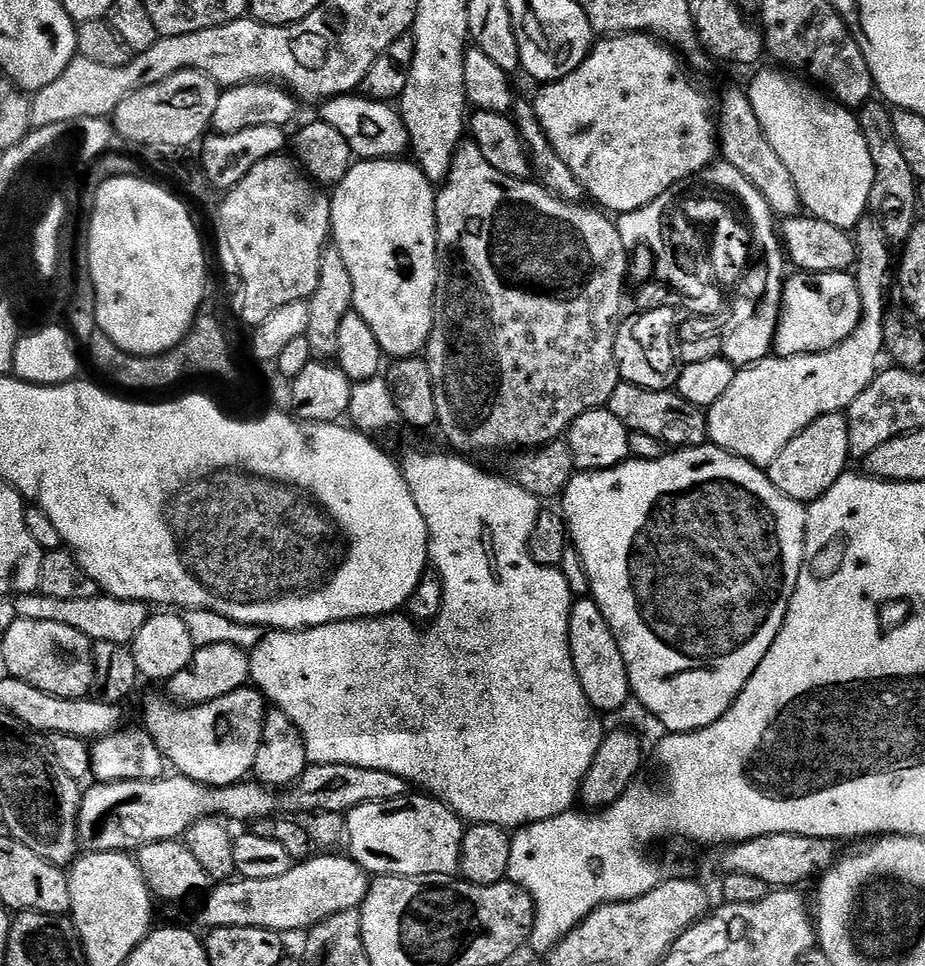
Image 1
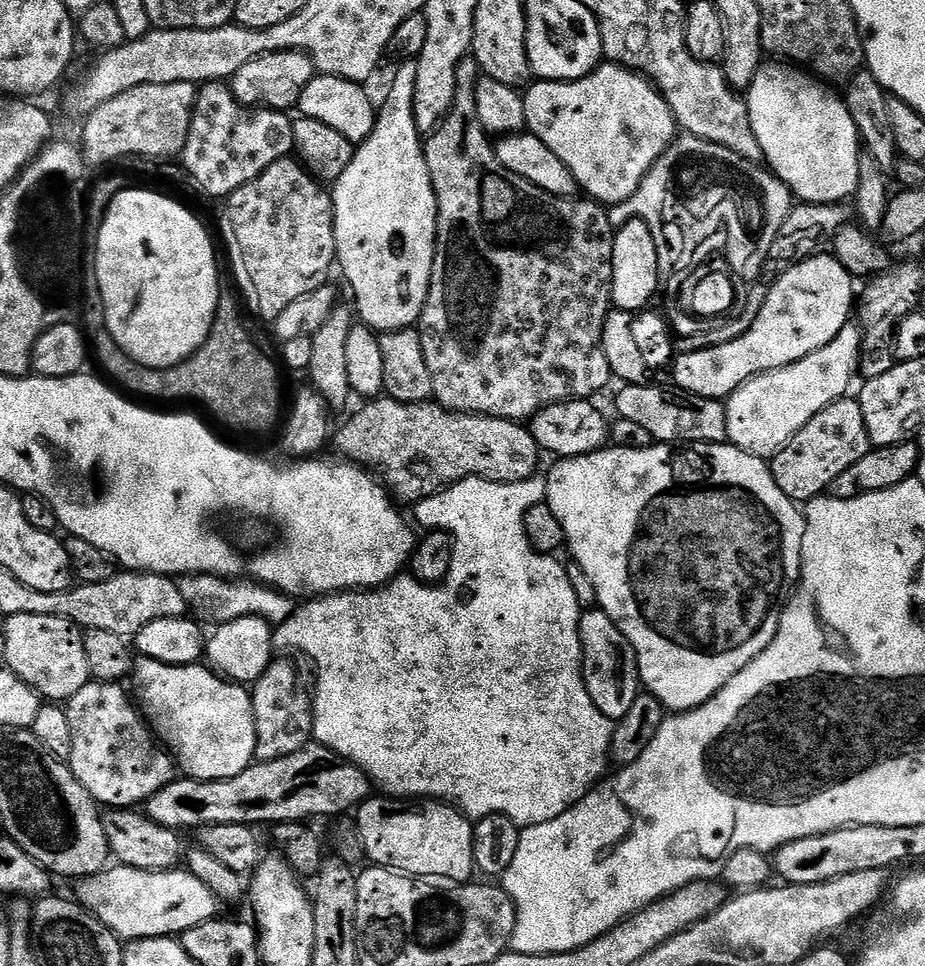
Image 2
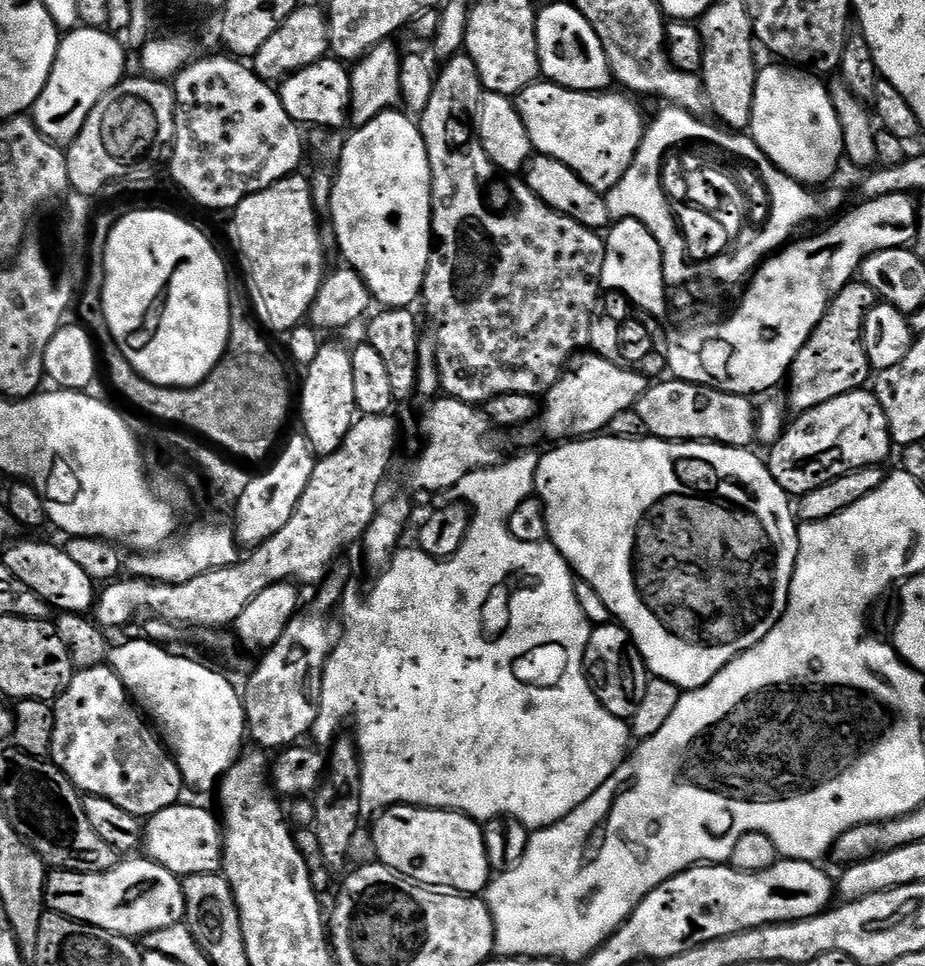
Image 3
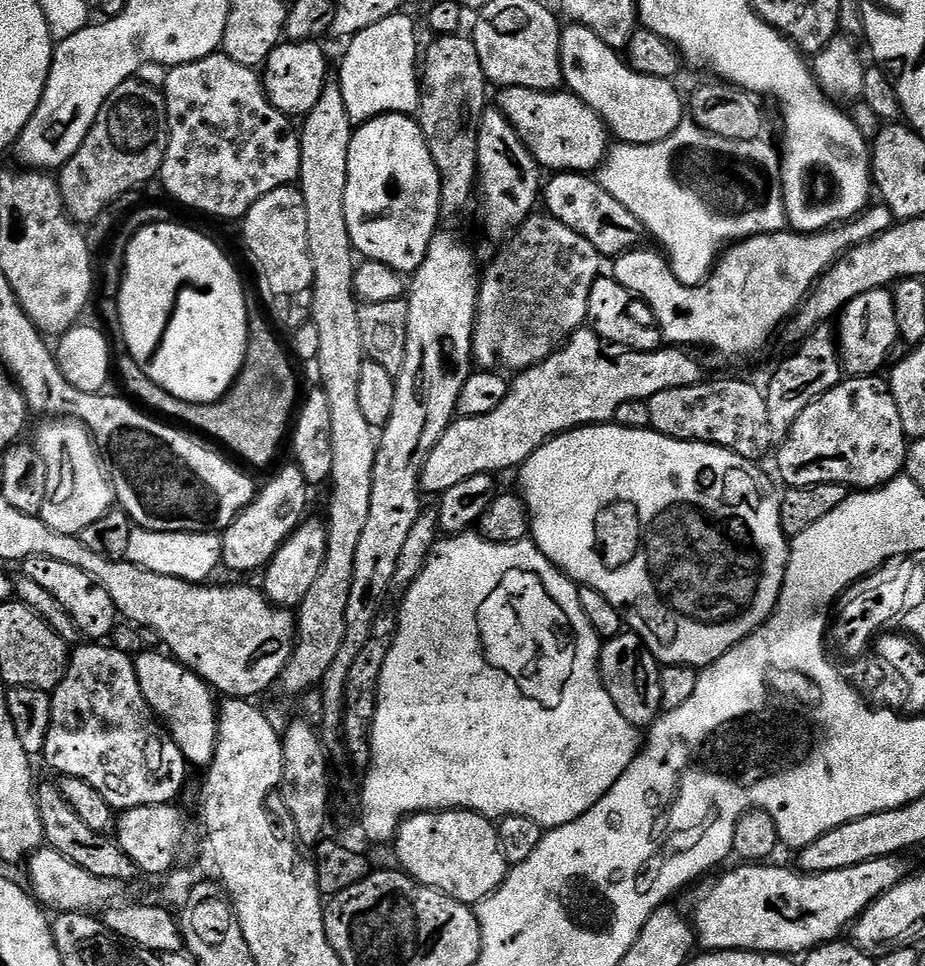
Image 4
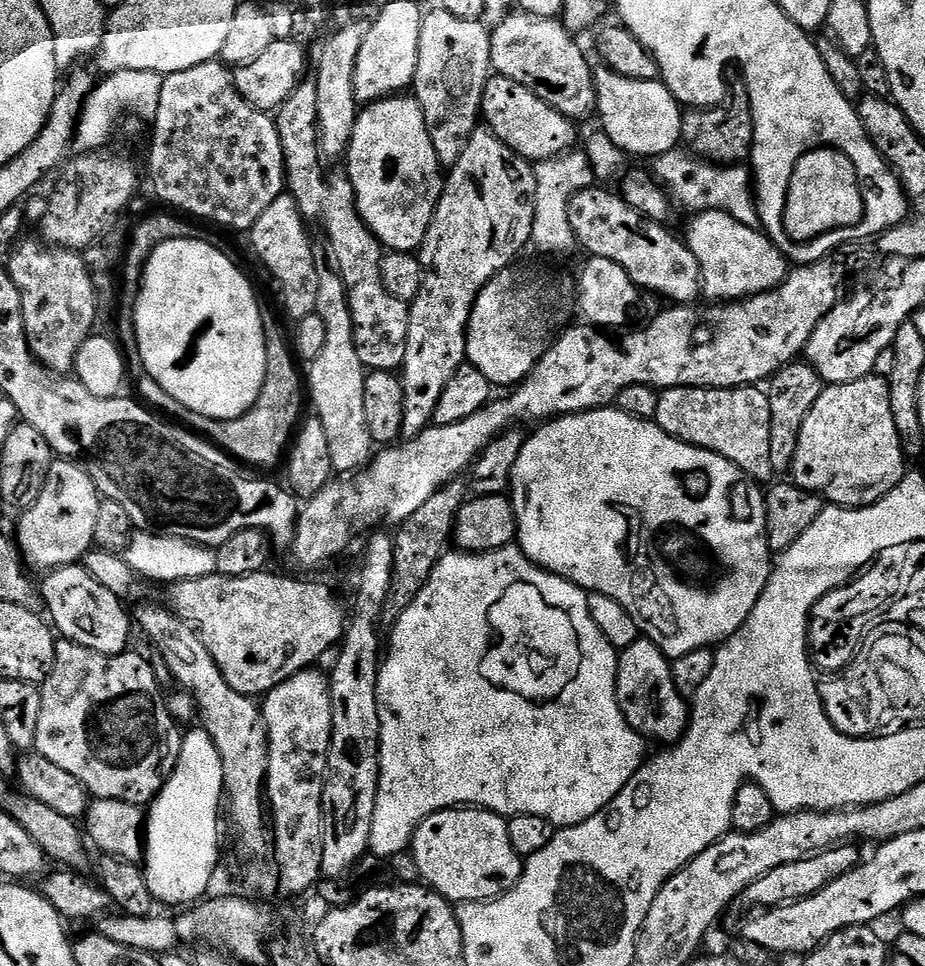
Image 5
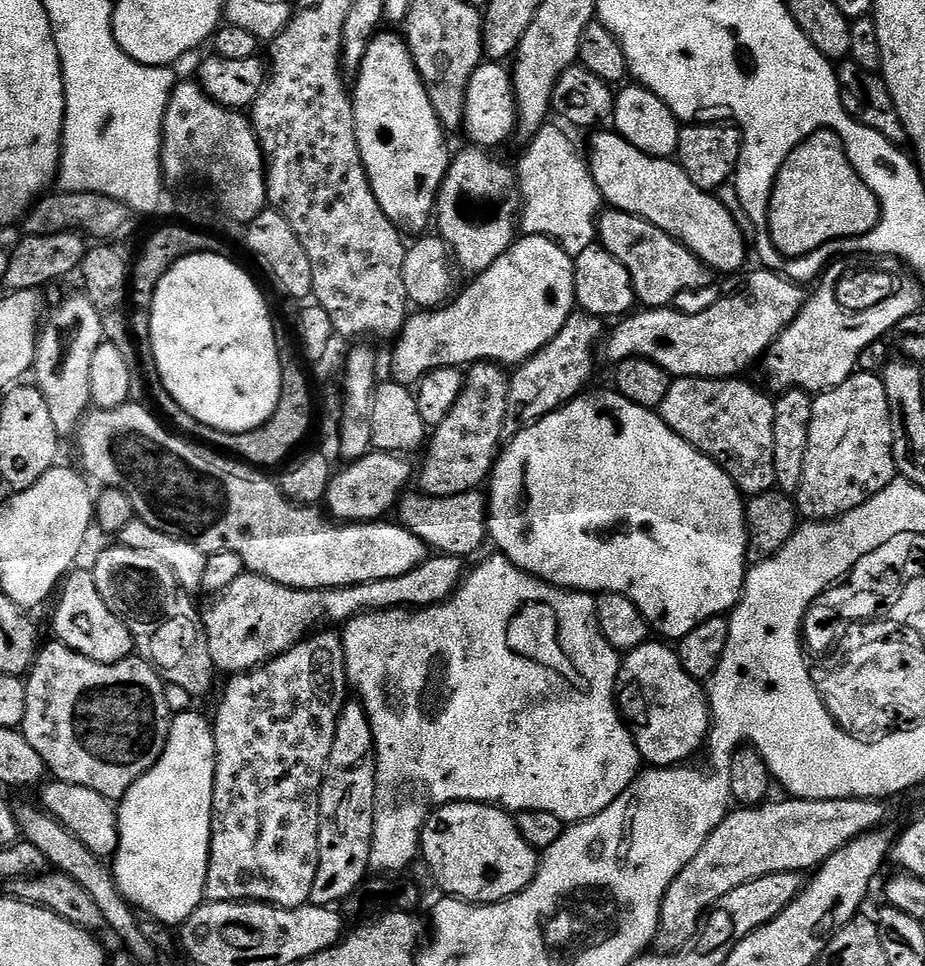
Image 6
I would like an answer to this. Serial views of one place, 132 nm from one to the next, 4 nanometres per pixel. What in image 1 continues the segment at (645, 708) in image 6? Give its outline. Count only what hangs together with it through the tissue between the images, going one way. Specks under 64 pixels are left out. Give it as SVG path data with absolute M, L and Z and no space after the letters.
M580 598L573 603L570 610L568 641L574 670L578 674L578 682L582 682L582 690L588 703L600 714L618 711L627 700L630 700L632 687L626 662L622 658L622 650L595 600Z

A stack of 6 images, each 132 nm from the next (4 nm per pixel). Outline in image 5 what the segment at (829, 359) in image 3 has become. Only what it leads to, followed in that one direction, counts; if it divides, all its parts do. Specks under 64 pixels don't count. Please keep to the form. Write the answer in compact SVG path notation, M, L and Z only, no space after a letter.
M807 362L787 364L785 368L779 368L771 380L767 381L766 391L770 402L770 466L773 473L791 473L802 422L806 414L810 414L814 402L818 402L825 387L824 379L818 374L818 370L814 370L814 366Z

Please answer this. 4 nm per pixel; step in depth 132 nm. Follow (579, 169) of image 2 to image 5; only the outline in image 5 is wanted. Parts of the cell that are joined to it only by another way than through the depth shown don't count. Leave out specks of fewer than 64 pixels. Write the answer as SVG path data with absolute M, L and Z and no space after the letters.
M495 74L489 76L482 94L480 114L487 131L529 162L561 156L575 145L572 143L576 140L577 125L554 110L554 106L542 102L542 98L534 94L534 90L526 90L522 82L514 82L514 78Z

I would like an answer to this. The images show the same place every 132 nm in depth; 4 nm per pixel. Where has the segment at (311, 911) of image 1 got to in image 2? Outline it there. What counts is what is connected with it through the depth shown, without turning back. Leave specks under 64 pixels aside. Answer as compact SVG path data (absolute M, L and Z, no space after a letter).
M112 866L97 876L83 877L77 884L80 885L74 896L78 903L124 942L149 940L155 936L176 938L190 930L190 926L198 926L218 916L216 893L186 870L151 872Z

